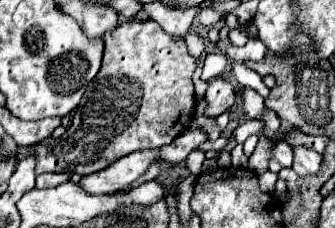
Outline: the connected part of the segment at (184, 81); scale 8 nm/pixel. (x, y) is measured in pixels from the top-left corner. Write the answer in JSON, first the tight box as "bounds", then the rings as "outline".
{"bounds":[17,19,197,175],"outline":[[[129,19],[117,25],[117,31],[105,35],[105,53],[103,65],[97,73],[97,79],[89,83],[89,91],[85,91],[79,107],[73,113],[71,127],[59,139],[45,139],[31,147],[19,147],[17,161],[23,161],[33,153],[37,165],[35,171],[69,171],[79,175],[89,175],[101,171],[123,155],[129,155],[139,149],[157,149],[169,145],[177,135],[181,135],[193,117],[193,71],[197,59],[187,53],[183,39],[173,39],[169,33],[161,29],[161,25],[153,19]]]}

